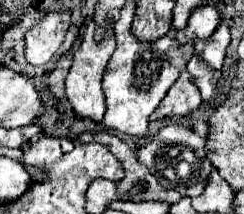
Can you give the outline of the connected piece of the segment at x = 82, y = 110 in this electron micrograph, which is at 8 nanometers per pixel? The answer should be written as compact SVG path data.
M88 23L86 31L84 31L84 37L82 37L82 45L74 53L74 61L72 61L70 73L66 77L66 95L68 95L68 101L74 107L74 113L78 117L90 117L96 123L100 123L104 113L106 113L106 99L104 99L104 93L102 93L102 75L104 75L104 69L106 69L114 49L116 49L116 41L114 41L114 31L112 29L114 27L110 27L110 31L106 31L102 41L96 41L94 39L96 23Z

